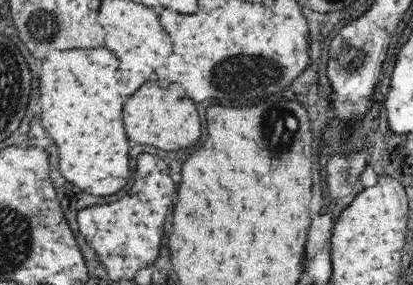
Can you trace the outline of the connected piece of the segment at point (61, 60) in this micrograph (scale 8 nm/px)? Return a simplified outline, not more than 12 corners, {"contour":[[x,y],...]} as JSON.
{"contour":[[108,49],[52,51],[40,123],[92,195],[130,177]]}

